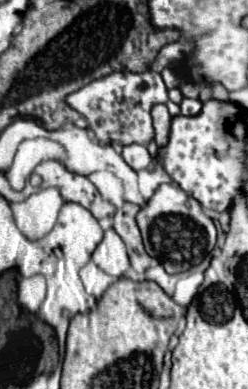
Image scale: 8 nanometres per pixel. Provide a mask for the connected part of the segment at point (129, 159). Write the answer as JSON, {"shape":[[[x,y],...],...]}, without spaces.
{"shape":[[[136,143],[126,145],[122,149],[122,157],[134,171],[142,171],[142,169],[150,167],[150,155],[148,155],[148,149],[144,145],[136,145]]]}

